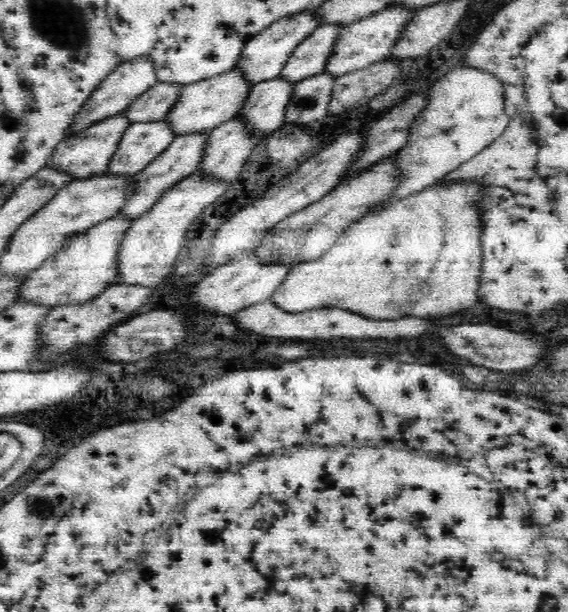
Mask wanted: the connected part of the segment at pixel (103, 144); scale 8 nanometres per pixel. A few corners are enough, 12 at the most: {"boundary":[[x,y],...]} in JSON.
{"boundary":[[126,111],[68,135],[47,167],[74,180],[107,173]]}

